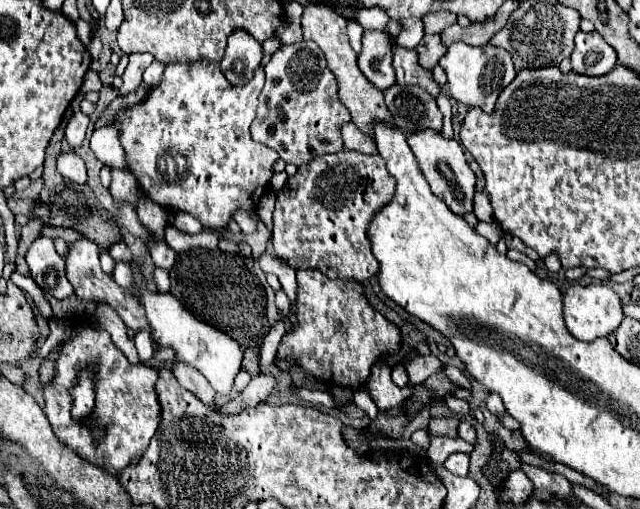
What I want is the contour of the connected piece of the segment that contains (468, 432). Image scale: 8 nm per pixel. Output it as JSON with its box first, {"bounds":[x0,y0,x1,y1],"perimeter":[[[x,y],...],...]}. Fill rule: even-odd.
{"bounds":[457,422,477,444],"perimeter":[[[461,422],[459,428],[457,428],[457,432],[459,432],[459,438],[463,438],[465,442],[469,442],[469,444],[477,444],[475,428],[473,428],[469,422]]]}

